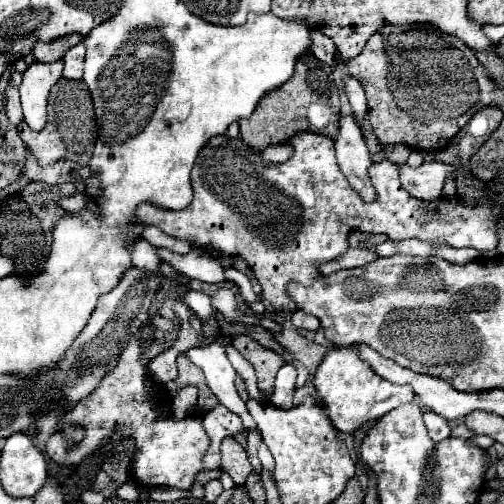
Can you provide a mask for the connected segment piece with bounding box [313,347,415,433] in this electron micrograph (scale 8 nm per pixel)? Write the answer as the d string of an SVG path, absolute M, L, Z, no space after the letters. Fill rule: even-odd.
M331 349L323 357L315 377L315 393L323 399L323 405L327 405L327 413L333 421L333 425L343 433L355 433L365 421L381 419L385 413L393 411L399 405L411 403L415 393L409 389L409 385L397 387L385 379L381 379L369 365L357 355L357 349Z

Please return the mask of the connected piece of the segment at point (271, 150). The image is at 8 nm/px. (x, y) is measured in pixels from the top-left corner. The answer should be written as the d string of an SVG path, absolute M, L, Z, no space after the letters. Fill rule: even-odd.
M283 143L283 145L271 145L263 151L261 155L261 161L265 165L277 165L277 163L283 163L285 159L291 157L291 143Z

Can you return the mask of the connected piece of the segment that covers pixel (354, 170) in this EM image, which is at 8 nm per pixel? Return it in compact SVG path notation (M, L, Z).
M343 115L339 119L339 133L335 139L335 151L337 151L337 163L353 189L365 197L365 201L373 201L373 185L367 177L367 167L371 167L371 153L365 145L365 139L361 135L359 123L353 115Z

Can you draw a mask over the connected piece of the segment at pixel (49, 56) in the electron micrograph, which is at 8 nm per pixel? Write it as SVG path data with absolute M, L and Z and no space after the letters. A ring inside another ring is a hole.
M69 35L69 37L61 37L57 41L51 43L43 43L37 41L37 45L33 47L33 59L39 63L53 63L57 59L63 59L65 51L71 49L73 45L77 45L81 41L81 35Z

